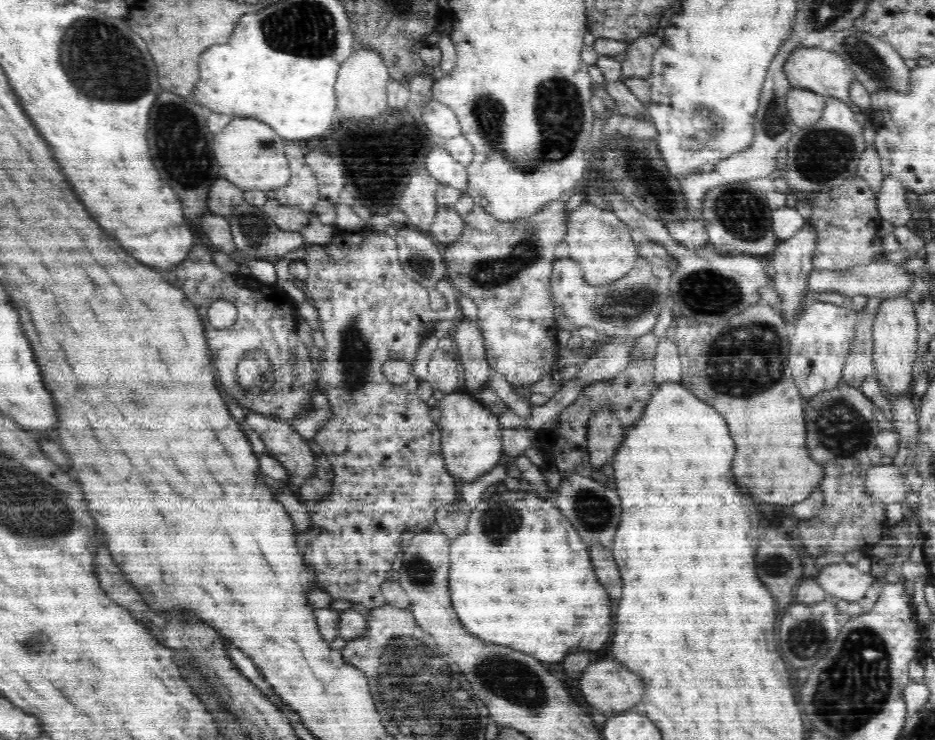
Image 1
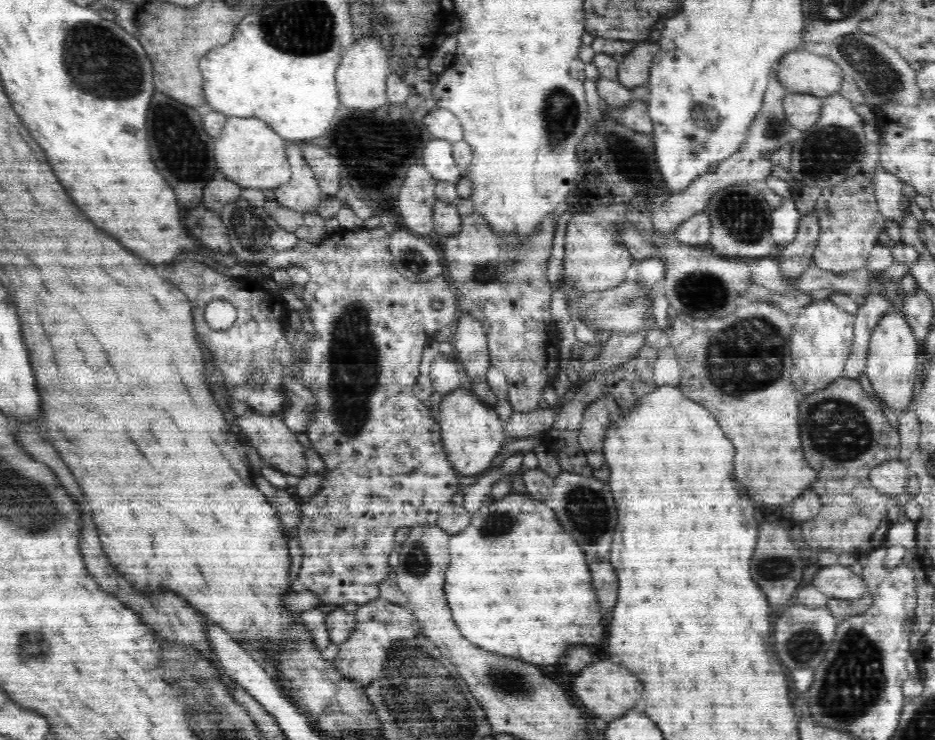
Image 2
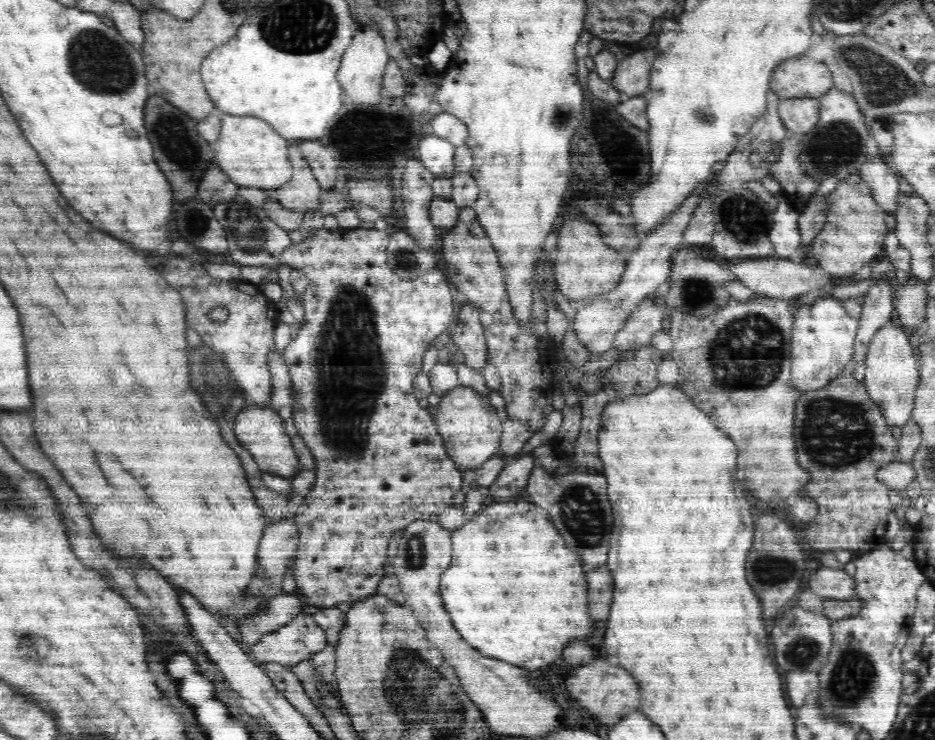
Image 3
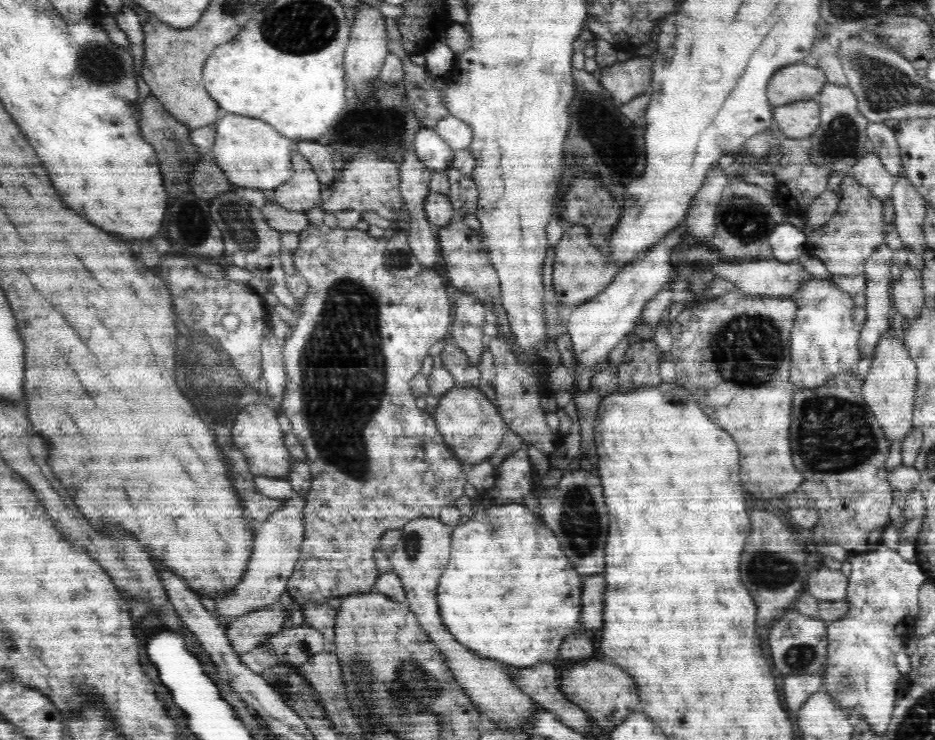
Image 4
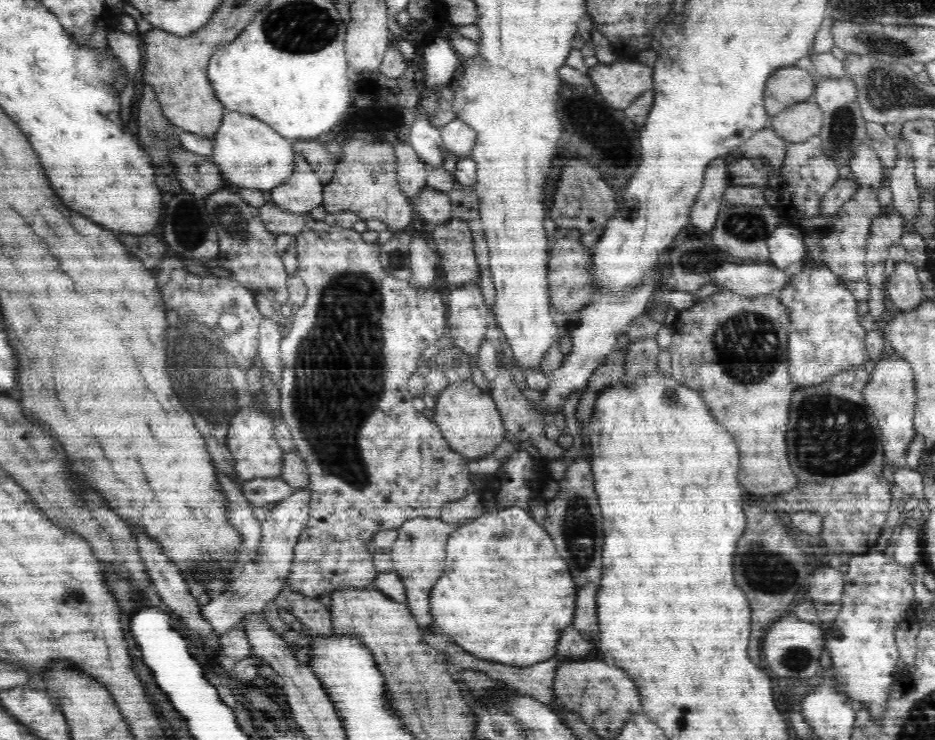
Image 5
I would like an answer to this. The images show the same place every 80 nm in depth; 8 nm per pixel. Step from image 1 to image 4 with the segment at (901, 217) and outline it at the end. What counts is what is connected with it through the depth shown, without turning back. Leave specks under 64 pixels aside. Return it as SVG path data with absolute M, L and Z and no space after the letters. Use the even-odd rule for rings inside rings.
M868 152L866 156L862 156L850 175L860 184L867 186L872 194L876 195L876 199L885 202L890 198L894 176L886 170L882 160L875 153Z

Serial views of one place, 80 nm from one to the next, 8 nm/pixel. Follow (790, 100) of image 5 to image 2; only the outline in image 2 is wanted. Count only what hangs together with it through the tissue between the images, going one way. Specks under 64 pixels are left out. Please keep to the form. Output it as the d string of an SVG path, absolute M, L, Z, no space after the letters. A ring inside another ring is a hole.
M803 48L786 54L780 60L777 76L787 93L810 93L824 98L840 95L844 78L837 62Z

